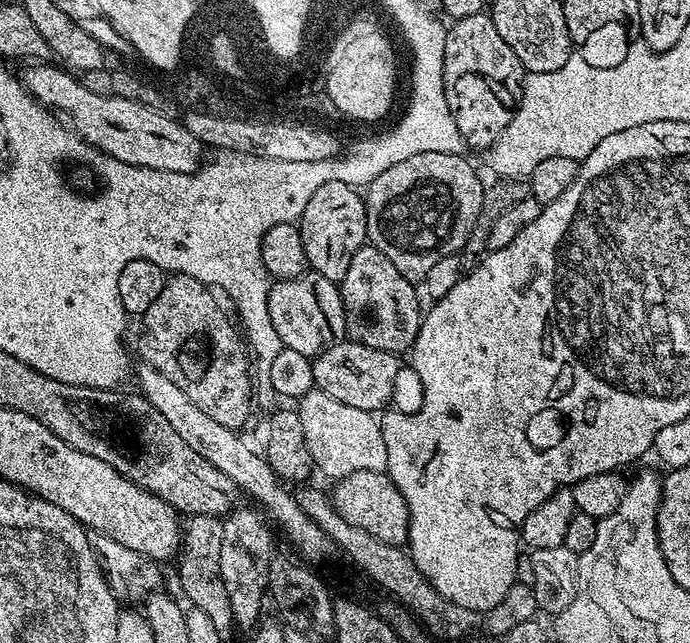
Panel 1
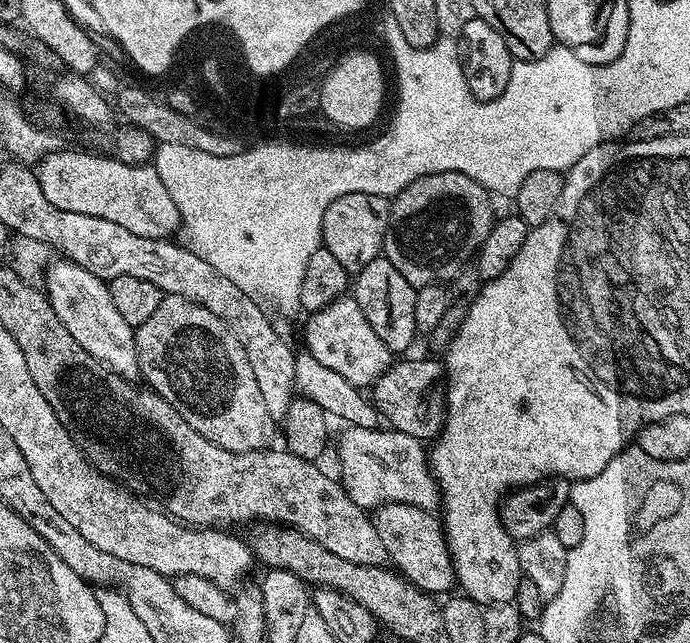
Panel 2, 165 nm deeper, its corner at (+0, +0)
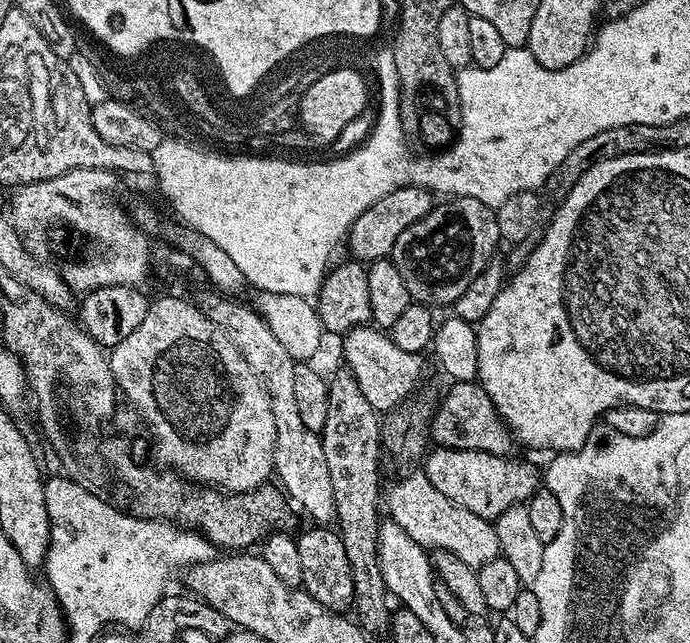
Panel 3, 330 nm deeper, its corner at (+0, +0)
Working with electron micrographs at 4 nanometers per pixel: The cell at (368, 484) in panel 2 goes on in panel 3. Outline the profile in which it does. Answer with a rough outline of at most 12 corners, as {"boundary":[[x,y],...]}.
{"boundary":[[422,470],[386,488],[387,515],[425,550],[477,570],[501,555],[495,523]]}

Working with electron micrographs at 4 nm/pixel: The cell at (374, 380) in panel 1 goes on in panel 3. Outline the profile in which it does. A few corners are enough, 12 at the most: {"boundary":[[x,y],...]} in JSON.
{"boundary":[[457,380],[431,443],[509,455],[514,437],[476,380]]}

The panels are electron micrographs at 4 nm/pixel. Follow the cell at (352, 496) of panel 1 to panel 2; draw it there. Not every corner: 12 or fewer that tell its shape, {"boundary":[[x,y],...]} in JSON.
{"boundary":[[384,504],[371,522],[389,561],[429,594],[453,591],[441,521]]}

